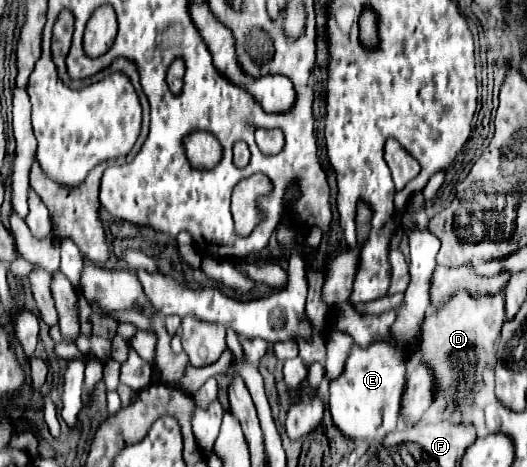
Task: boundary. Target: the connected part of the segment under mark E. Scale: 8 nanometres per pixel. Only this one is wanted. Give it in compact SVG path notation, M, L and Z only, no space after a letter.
M409 282L405 290L405 300L397 312L397 320L391 326L391 336L385 340L375 340L369 348L353 344L347 356L345 370L339 380L329 384L329 410L335 426L349 438L357 442L375 444L385 438L397 424L401 410L401 398L407 384L407 364L411 352L417 350L421 338L421 324L427 308L431 306L431 282Z

